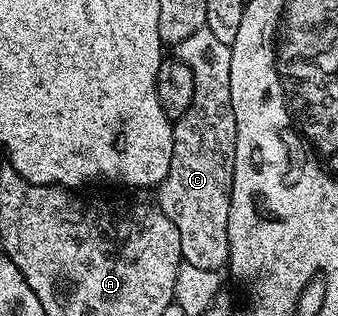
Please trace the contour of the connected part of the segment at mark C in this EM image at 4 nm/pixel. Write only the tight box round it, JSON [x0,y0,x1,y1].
[155,27,235,270]

